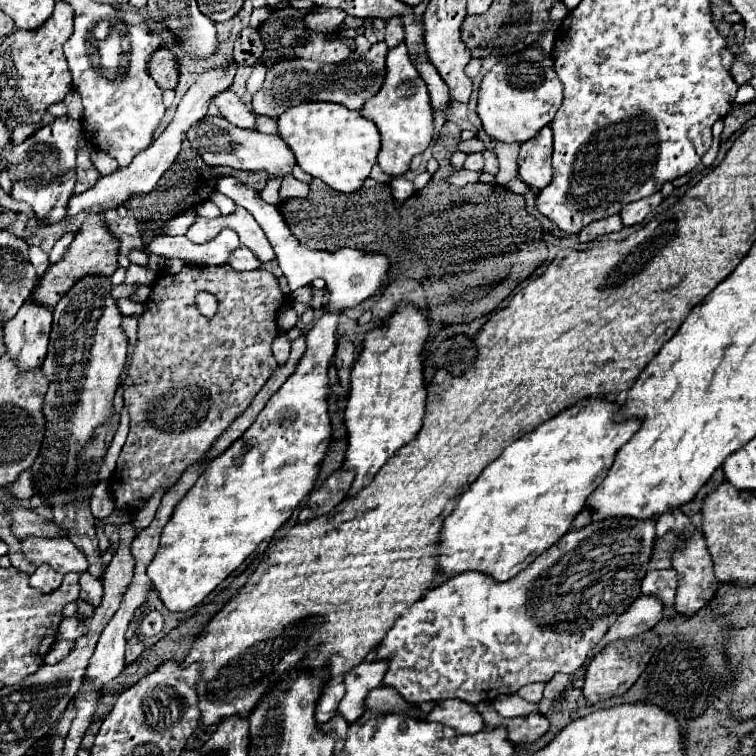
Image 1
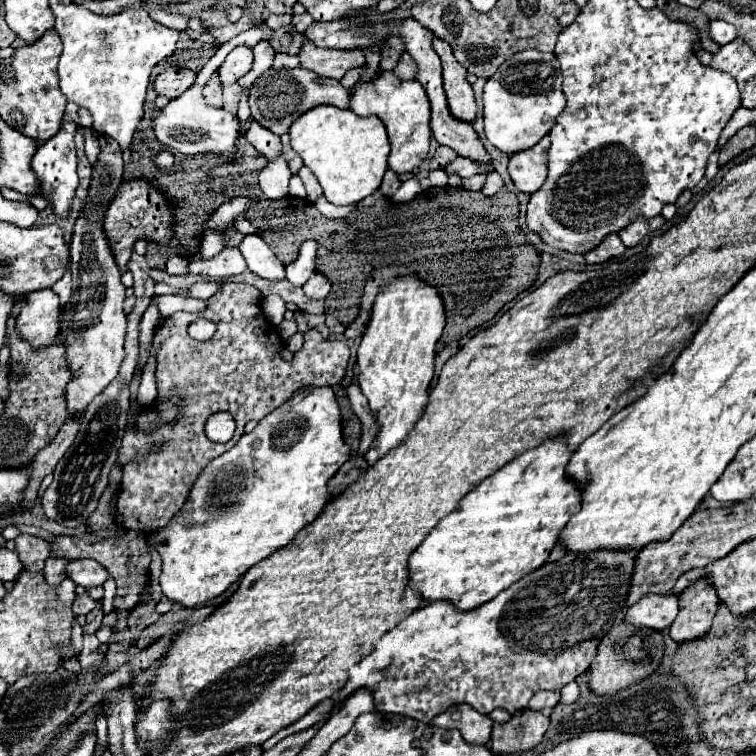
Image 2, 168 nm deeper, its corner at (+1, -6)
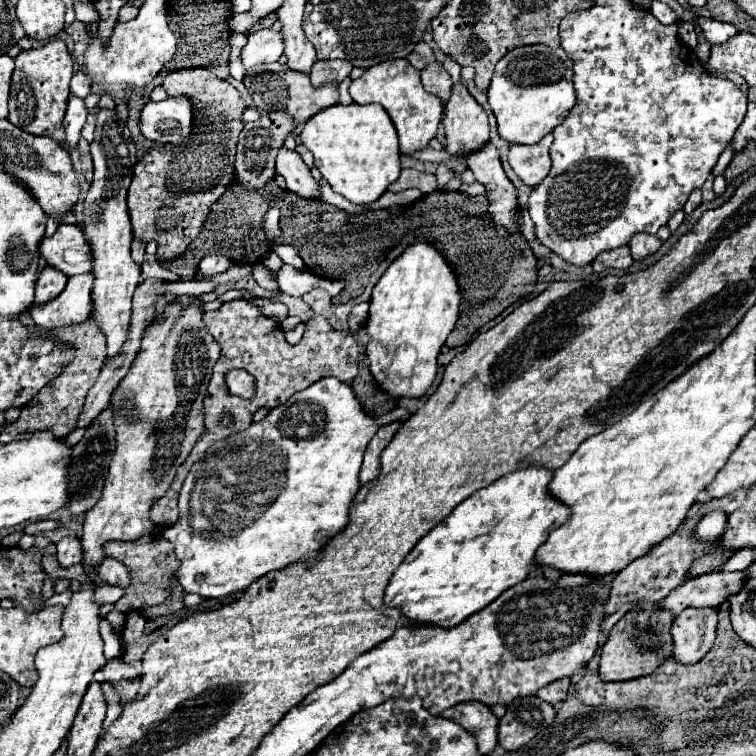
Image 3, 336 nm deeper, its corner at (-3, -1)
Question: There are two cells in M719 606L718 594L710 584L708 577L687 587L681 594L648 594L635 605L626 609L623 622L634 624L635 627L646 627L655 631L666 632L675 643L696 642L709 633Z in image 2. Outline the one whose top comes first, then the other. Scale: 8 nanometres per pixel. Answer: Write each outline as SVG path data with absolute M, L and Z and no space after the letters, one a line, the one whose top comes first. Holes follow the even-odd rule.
M703 576L680 594L678 615L665 635L679 644L702 639L710 631L718 606L718 594Z
M648 594L635 605L626 609L623 622L635 627L646 627L655 631L666 632L679 612L680 594Z

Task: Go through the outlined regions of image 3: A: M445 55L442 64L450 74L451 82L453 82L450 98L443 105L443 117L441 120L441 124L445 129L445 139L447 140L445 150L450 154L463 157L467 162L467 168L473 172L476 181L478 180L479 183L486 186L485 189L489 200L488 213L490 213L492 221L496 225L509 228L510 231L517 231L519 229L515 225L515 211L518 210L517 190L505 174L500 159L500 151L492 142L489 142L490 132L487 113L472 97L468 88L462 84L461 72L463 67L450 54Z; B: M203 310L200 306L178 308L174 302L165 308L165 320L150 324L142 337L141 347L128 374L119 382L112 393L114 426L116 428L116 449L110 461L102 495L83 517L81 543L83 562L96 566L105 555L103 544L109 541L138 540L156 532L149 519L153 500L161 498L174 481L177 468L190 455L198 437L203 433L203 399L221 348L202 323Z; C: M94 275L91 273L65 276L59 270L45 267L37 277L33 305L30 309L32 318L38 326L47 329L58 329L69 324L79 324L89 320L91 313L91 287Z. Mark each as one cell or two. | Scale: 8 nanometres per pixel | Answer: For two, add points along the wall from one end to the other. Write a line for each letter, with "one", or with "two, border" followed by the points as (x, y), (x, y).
A: two, border (488, 141), (484, 141), (469, 151), (464, 157)
B: one
C: two, border (69, 277), (59, 294), (42, 305), (32, 306)

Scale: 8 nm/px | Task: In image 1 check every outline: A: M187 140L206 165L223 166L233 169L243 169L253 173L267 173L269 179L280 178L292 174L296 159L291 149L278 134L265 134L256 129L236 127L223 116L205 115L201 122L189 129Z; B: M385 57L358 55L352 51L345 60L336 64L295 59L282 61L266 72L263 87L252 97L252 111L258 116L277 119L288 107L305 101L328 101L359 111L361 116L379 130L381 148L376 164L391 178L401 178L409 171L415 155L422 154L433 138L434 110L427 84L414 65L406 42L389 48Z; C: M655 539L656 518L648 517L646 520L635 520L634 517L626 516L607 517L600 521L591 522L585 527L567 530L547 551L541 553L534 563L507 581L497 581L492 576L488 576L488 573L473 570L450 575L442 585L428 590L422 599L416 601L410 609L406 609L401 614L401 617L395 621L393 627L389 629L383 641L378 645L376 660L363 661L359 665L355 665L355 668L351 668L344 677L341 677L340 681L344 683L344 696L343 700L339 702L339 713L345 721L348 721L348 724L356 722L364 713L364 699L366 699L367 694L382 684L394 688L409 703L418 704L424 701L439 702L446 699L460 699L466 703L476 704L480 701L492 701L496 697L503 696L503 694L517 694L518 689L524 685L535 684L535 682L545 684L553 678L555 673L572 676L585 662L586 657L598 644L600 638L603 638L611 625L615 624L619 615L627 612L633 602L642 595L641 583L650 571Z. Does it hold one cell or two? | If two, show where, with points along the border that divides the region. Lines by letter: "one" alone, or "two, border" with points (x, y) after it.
A: one
B: two, border (386, 61), (386, 72), (381, 87), (362, 106), (360, 112)
C: two, border (376, 660), (383, 659), (387, 664), (382, 678), (383, 683)

